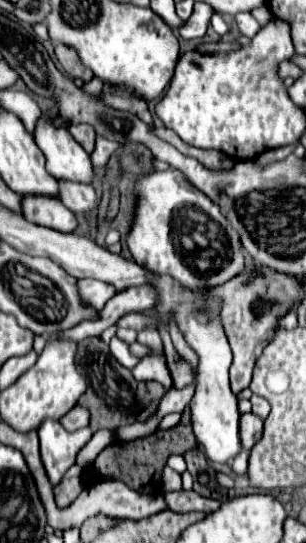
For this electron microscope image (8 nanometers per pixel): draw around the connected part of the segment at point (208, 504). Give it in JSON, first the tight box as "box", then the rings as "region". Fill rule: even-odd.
{"box":[162,491,220,513],"region":[[[168,491],[162,493],[166,499],[166,505],[170,511],[176,513],[190,513],[190,511],[202,511],[202,513],[212,513],[220,509],[220,503],[214,499],[206,499],[198,495],[196,491]]]}

